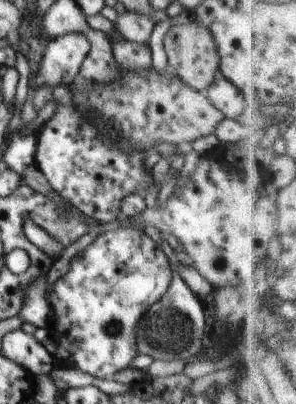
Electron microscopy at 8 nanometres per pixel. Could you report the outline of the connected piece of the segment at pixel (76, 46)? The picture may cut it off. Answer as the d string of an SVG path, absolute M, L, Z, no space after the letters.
M68 32L54 37L46 45L40 69L34 67L37 84L54 88L58 85L71 86L89 51L90 41L84 33Z

